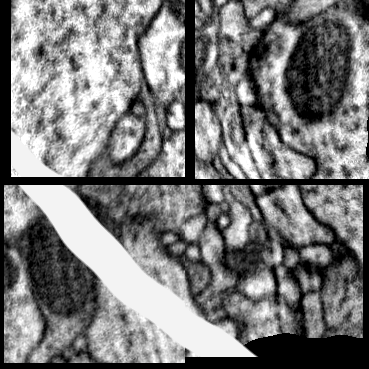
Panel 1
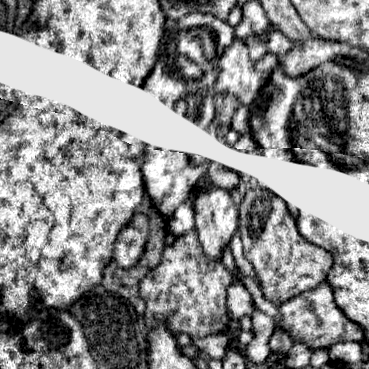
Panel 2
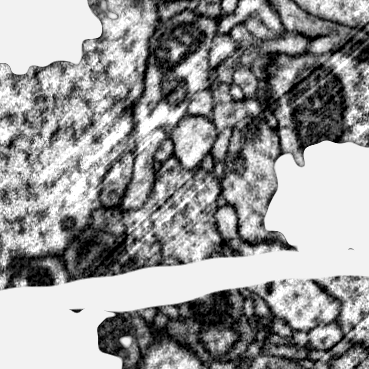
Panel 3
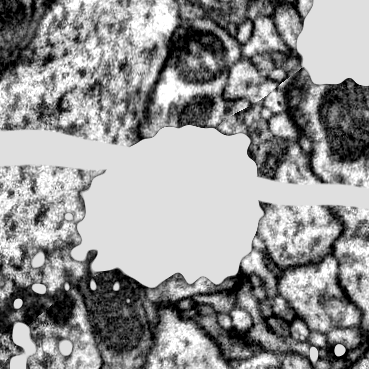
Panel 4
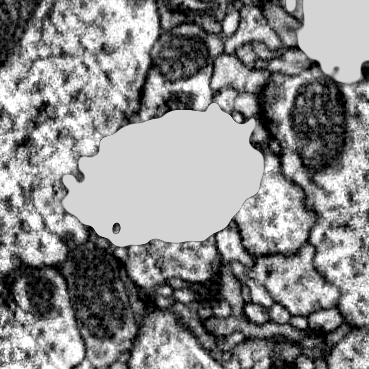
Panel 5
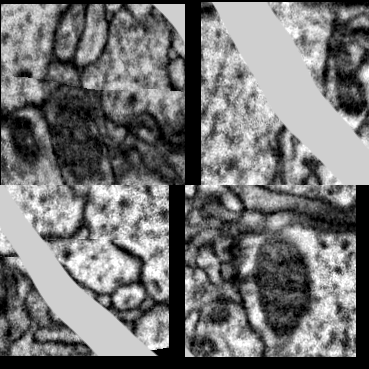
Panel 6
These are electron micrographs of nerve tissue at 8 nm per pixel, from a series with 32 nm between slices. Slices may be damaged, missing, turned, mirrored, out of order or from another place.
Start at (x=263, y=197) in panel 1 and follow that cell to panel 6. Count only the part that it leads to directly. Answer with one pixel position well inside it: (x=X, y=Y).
(x=94, y=261)

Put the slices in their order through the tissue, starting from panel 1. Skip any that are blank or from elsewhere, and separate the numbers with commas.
1, 2, 4, 5, 3, 6

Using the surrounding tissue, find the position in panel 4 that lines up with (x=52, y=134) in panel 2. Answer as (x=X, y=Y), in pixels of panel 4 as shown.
(x=51, y=84)

